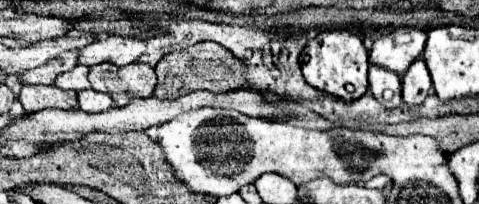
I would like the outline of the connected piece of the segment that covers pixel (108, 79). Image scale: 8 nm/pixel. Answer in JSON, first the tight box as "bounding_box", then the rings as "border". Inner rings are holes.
{"bounding_box":[90,62,156,106],"border":[[[110,62],[90,68],[90,84],[98,92],[112,96],[116,106],[126,106],[132,98],[148,98],[156,86],[154,68],[142,62],[112,66]]]}

